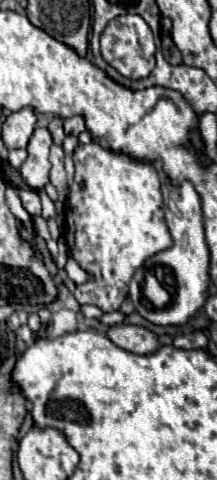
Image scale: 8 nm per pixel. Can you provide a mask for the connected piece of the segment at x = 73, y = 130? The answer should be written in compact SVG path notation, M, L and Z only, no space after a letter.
M83 117L65 119L63 127L65 127L65 135L75 135L77 137L81 131L85 131L85 119Z

